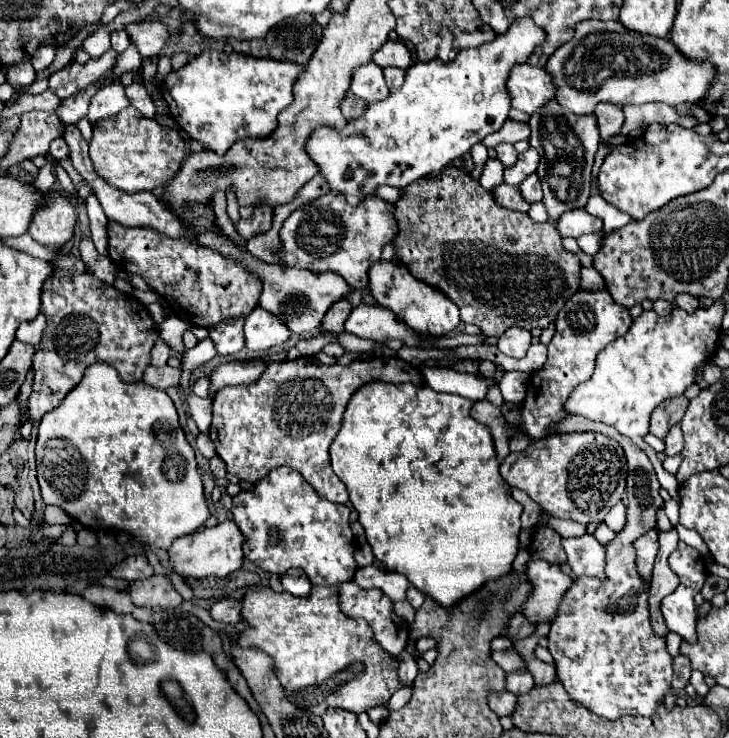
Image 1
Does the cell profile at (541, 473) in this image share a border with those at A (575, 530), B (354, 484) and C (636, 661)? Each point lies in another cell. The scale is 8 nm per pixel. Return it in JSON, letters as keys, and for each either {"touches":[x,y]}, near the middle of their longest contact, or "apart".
{"A":{"touches":[568,519]},"B":{"touches":[502,476]},"C":{"touches":[612,440]}}

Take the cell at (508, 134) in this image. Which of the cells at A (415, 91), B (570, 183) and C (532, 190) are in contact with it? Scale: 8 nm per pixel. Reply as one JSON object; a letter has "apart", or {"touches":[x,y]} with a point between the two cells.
{"A":{"touches":[495,130]},"B":{"touches":[529,130]},"C":"apart"}

